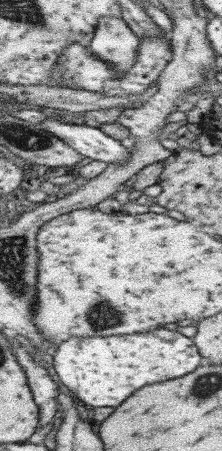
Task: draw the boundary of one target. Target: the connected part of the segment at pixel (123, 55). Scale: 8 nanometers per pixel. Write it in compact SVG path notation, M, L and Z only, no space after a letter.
M101 17L93 33L88 45L89 51L111 67L113 77L123 77L135 63L138 37L123 19L115 17Z

